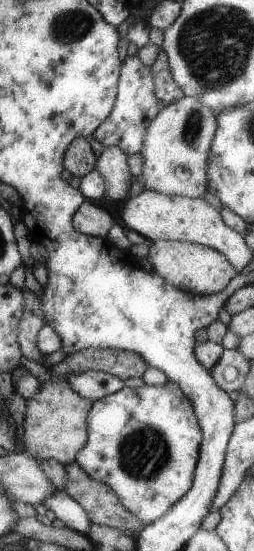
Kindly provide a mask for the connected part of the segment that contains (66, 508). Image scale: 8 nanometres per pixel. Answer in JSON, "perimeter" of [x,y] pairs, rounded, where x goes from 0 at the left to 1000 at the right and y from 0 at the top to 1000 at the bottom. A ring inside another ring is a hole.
{"perimeter":[[[260,889],[213,893],[197,904],[169,909],[173,920],[220,935],[252,955],[268,955],[307,967],[346,971],[358,946],[331,922],[268,898]]]}

